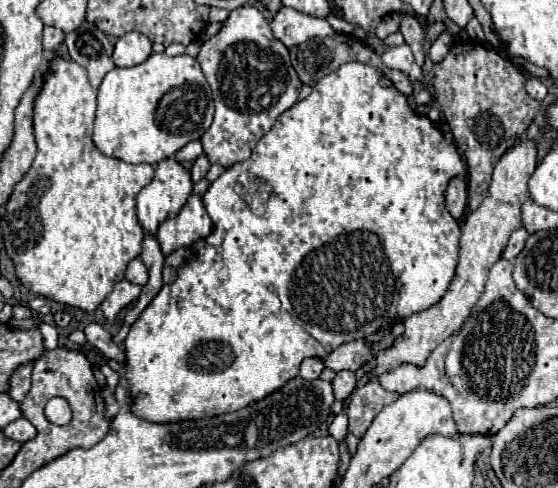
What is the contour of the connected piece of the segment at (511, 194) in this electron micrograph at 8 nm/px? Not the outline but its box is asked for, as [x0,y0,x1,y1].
[375,139,537,373]

